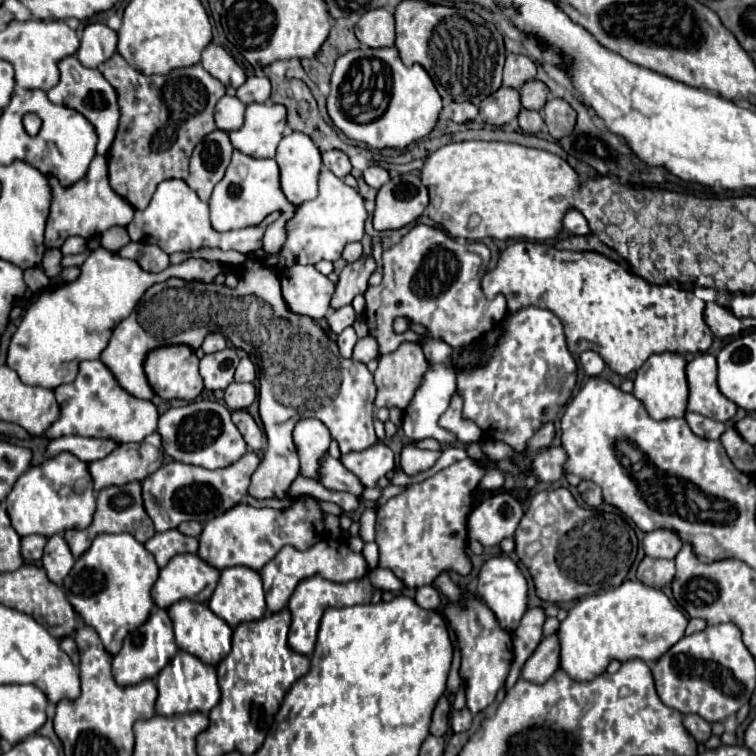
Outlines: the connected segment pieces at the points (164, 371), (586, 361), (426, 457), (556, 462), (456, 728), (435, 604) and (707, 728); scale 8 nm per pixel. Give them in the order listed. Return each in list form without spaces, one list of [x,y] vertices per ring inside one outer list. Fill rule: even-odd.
[[[161,346],[155,348],[147,354],[145,358],[145,374],[147,380],[151,384],[151,388],[155,390],[157,396],[161,396],[163,400],[173,400],[173,398],[181,398],[181,400],[195,400],[201,392],[203,392],[203,380],[199,376],[199,358],[195,354],[195,350],[191,350],[189,346]]]
[[[587,350],[587,352],[581,354],[581,366],[583,366],[583,370],[585,370],[589,376],[599,376],[601,370],[605,368],[605,362],[603,362],[603,358],[601,358],[597,352]]]
[[[407,444],[401,452],[401,470],[405,474],[417,474],[421,470],[429,470],[437,462],[439,456],[441,456],[441,452],[419,450],[413,444]]]
[[[549,446],[535,454],[535,458],[529,464],[529,470],[543,482],[557,482],[565,474],[563,462],[567,462],[563,446]]]
[[[467,708],[453,710],[451,712],[451,728],[453,728],[453,732],[465,732],[465,730],[469,730],[471,720],[473,720],[473,716],[471,716],[471,712]]]
[[[421,586],[417,588],[415,602],[425,610],[437,610],[441,606],[441,596],[433,586]]]
[[[685,714],[683,716],[683,726],[689,730],[689,734],[697,742],[705,742],[711,736],[711,724],[707,720],[699,718],[697,714]]]

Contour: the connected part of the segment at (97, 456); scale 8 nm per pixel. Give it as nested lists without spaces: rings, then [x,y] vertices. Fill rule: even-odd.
[[[61,436],[47,444],[45,456],[53,458],[61,452],[75,454],[81,462],[93,462],[105,458],[109,452],[113,452],[117,444],[113,440],[99,440],[99,438],[83,438],[83,436]]]

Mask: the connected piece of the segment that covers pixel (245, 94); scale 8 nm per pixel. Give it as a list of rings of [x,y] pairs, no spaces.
[[[251,76],[245,80],[243,86],[237,88],[237,98],[243,104],[253,104],[253,102],[267,102],[269,100],[269,92],[271,92],[271,84],[269,80],[263,76]]]

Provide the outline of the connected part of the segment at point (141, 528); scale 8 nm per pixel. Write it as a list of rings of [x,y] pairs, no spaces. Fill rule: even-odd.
[[[129,482],[129,484],[123,484],[123,486],[109,486],[109,488],[103,488],[97,494],[97,510],[95,510],[91,526],[85,528],[85,530],[67,530],[65,532],[67,544],[71,546],[71,552],[75,554],[75,558],[79,558],[91,546],[93,538],[101,532],[127,532],[133,538],[137,538],[139,542],[145,542],[147,538],[151,538],[155,534],[153,522],[143,508],[141,484],[139,482]]]

